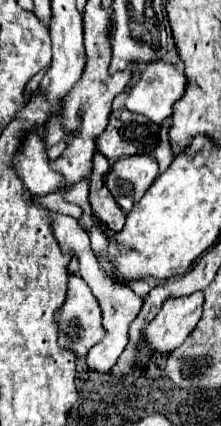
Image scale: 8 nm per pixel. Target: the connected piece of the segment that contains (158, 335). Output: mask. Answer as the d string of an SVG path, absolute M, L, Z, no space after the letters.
M196 291L184 297L168 297L154 317L154 321L144 329L144 337L154 351L170 353L180 347L188 333L196 327L202 317L204 293Z

